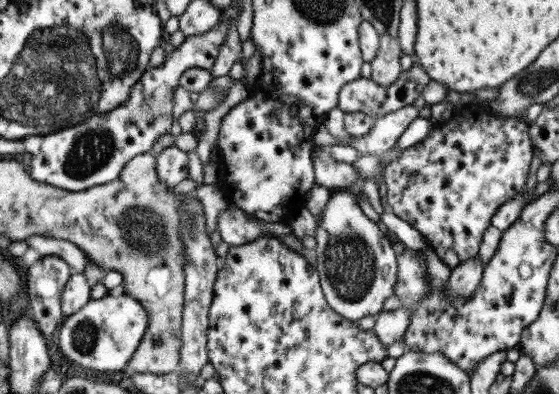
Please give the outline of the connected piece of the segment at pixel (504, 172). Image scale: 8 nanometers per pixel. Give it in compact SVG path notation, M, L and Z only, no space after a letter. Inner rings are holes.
M480 114L480 118L476 118L476 120L472 120L472 122L460 122L460 124L456 124L456 122L446 122L446 124L442 124L440 128L431 128L428 130L427 135L422 141L402 150L394 160L390 161L390 163L383 168L382 189L386 196L386 204L390 205L392 212L398 216L400 220L408 222L412 228L415 228L420 232L428 246L431 247L431 249L440 257L440 260L443 260L451 270L451 268L458 266L463 260L477 256L480 237L484 230L491 225L491 216L497 211L497 208L501 204L510 200L518 191L523 189L532 156L532 148L528 135L527 122L523 117L519 116L506 118Z

